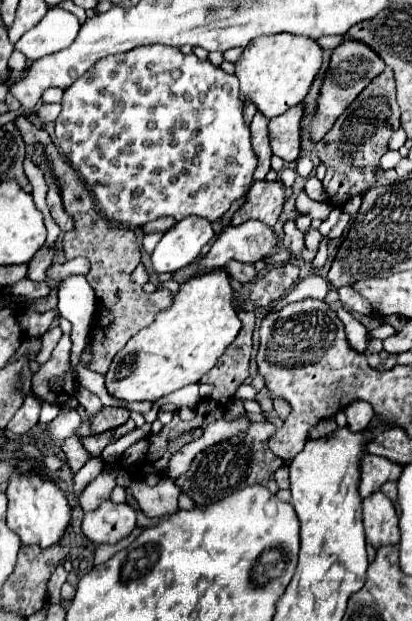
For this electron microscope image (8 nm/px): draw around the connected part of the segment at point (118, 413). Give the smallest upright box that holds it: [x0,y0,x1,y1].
[90,406,130,434]

